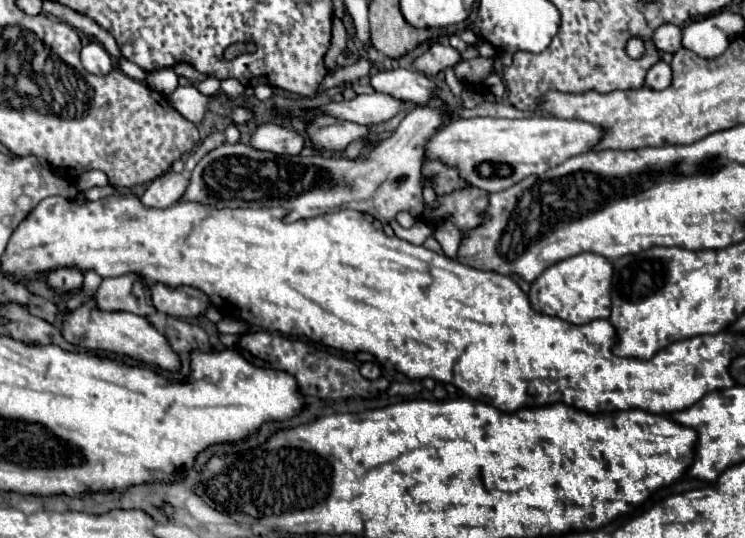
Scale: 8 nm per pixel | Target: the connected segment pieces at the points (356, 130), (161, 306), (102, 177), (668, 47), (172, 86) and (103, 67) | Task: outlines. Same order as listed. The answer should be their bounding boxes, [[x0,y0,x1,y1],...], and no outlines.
[[306,114,368,150],[150,284,210,318],[76,170,108,192],[654,24,682,54],[146,68,178,96],[82,42,114,76]]

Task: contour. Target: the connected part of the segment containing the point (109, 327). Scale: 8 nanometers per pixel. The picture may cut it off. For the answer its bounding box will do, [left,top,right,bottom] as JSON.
[62,300,180,372]

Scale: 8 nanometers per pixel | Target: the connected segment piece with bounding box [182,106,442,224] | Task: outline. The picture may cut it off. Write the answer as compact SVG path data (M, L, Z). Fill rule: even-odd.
M416 106L412 108L406 118L400 122L396 132L376 144L364 158L340 158L340 156L278 156L272 152L262 152L252 148L250 144L222 144L208 152L192 170L190 174L190 186L182 200L190 202L202 202L202 204L214 204L218 208L270 208L270 206L282 206L290 210L290 216L286 216L288 222L314 218L328 212L338 212L344 208L360 210L382 224L388 224L392 218L396 218L398 212L406 210L414 218L422 216L424 200L422 200L422 158L424 158L424 144L428 138L440 128L442 112L432 106Z

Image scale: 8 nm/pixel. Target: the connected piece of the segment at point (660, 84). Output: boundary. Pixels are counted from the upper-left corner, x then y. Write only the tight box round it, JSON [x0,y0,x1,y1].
[646,62,672,90]

